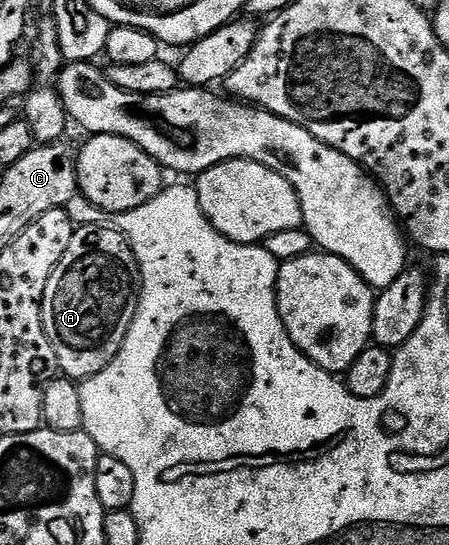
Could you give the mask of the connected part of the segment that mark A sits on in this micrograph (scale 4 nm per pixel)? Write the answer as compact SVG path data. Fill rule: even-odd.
M83 224L75 227L72 243L60 266L48 278L48 290L44 290L42 313L44 330L56 350L58 367L63 377L75 382L87 380L89 376L100 374L112 358L124 346L124 338L138 312L138 294L142 291L142 276L138 273L138 263L130 242L123 233L105 224Z

